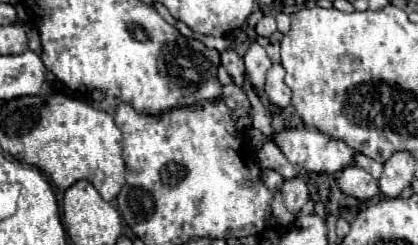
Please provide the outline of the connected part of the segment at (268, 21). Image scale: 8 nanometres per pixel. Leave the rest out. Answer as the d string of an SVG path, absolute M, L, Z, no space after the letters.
M263 16L263 18L257 22L257 26L255 26L255 32L257 32L259 36L271 36L275 30L277 30L277 26L275 26L275 18L273 18L273 16Z

